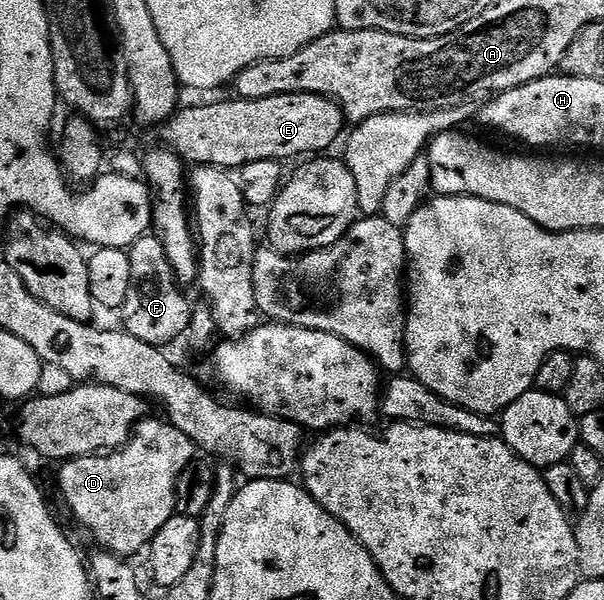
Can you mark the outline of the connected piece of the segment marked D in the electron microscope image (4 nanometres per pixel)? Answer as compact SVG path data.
M142 419L127 442L116 451L70 459L60 464L57 483L61 486L61 499L66 509L73 514L74 521L97 542L98 548L112 551L115 555L134 557L148 548L155 533L159 533L159 529L163 529L163 525L167 525L169 518L176 512L175 485L183 469L194 462L193 442L179 433L179 429L175 429L172 423L161 419Z

